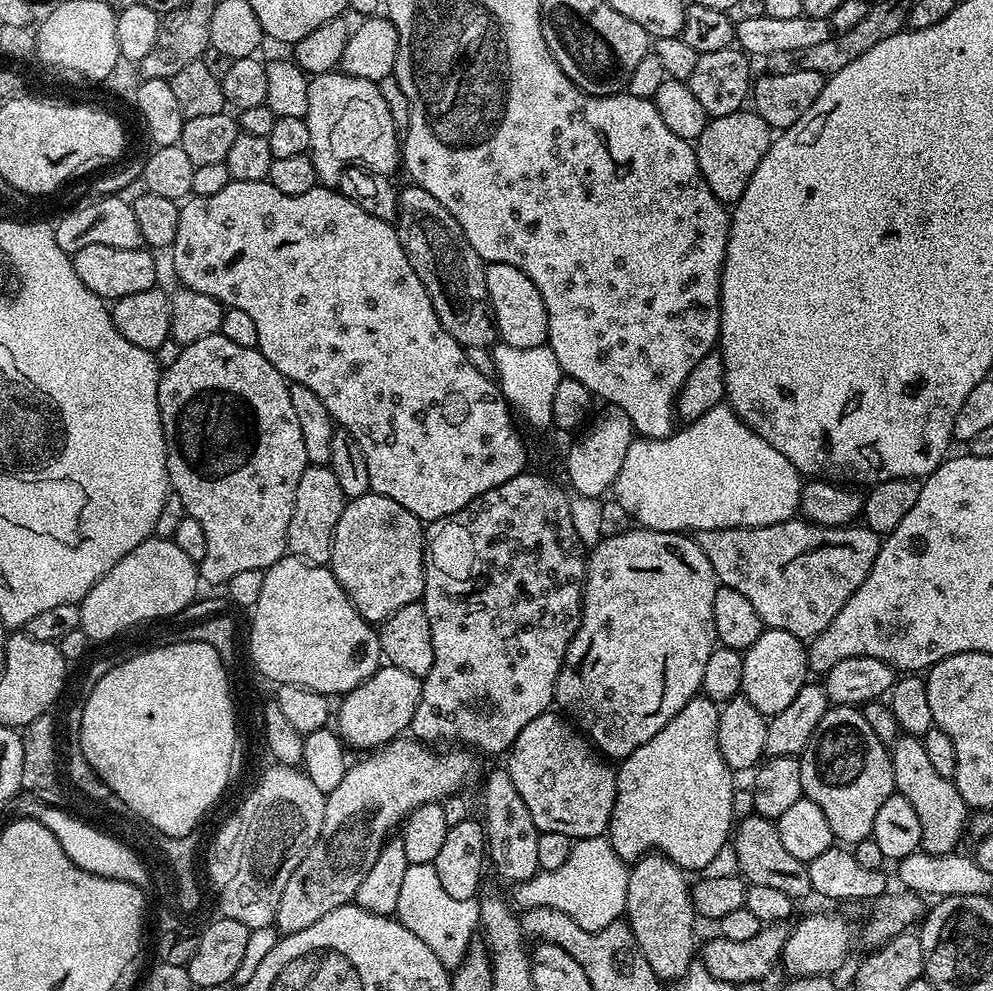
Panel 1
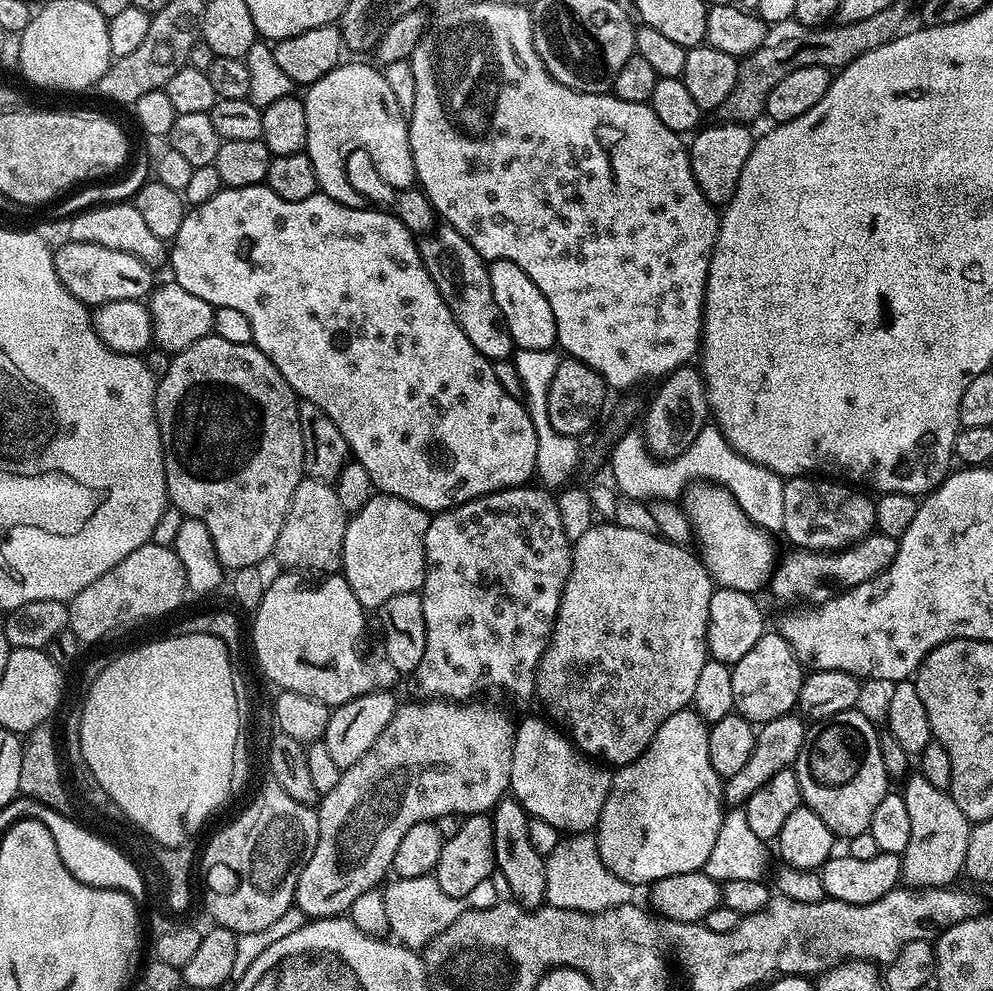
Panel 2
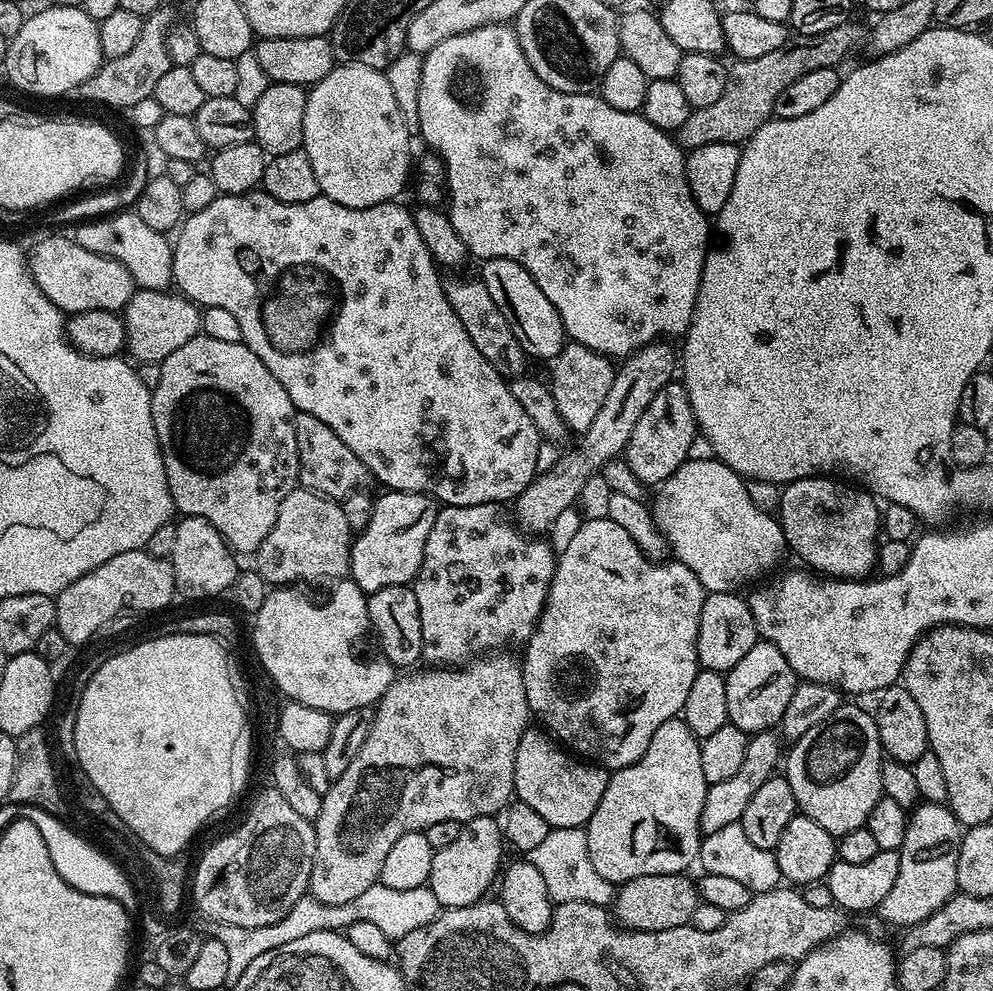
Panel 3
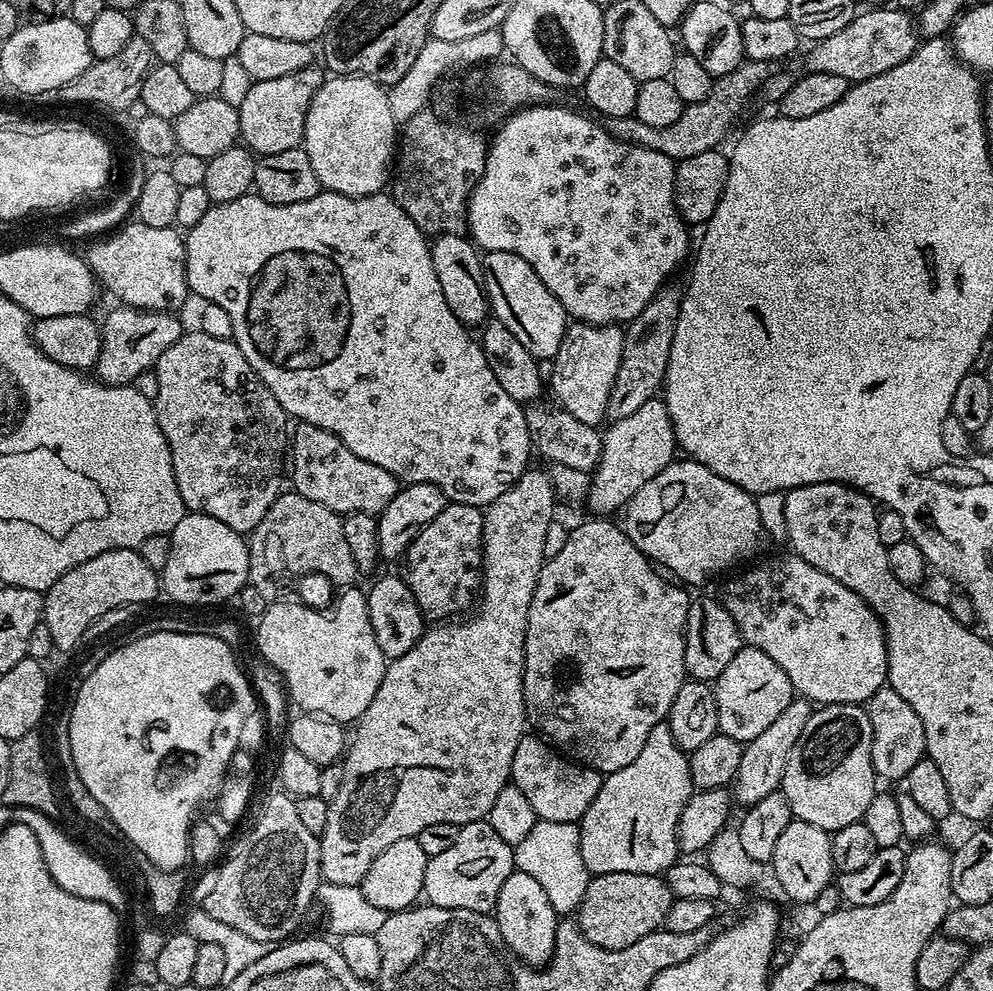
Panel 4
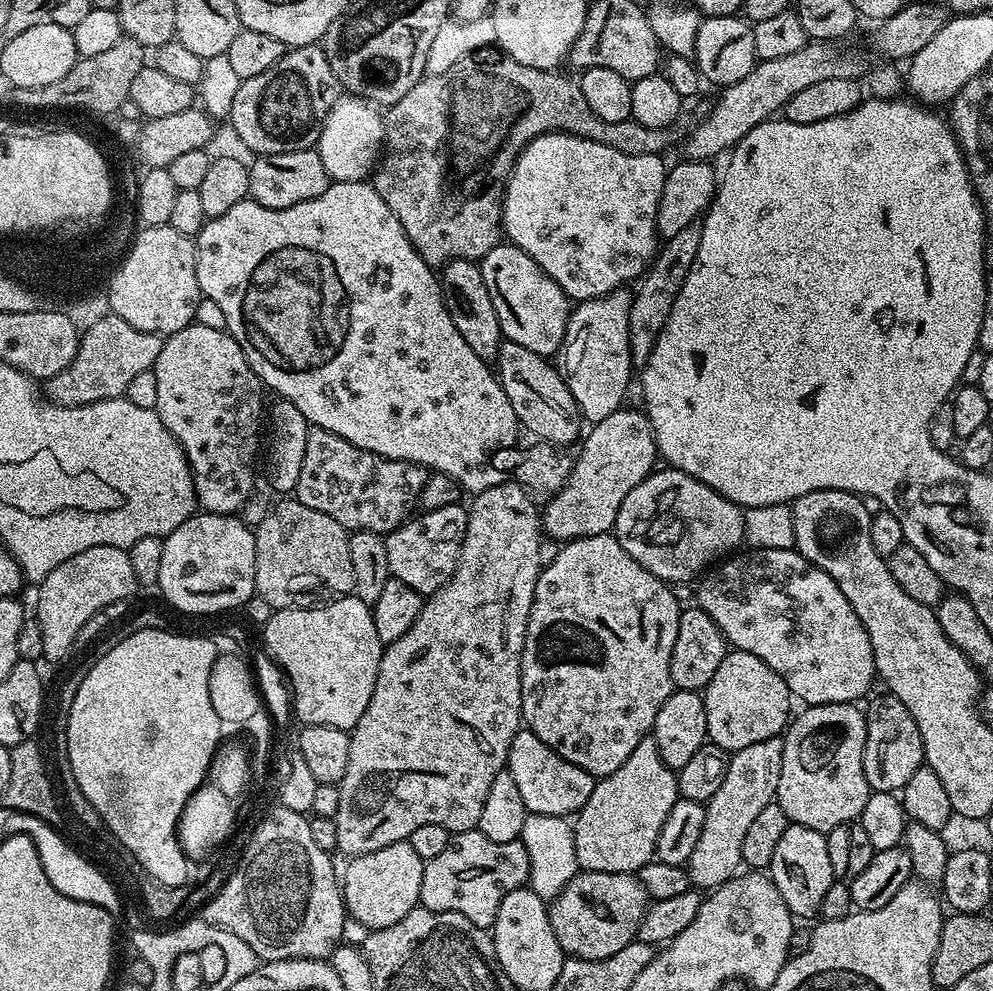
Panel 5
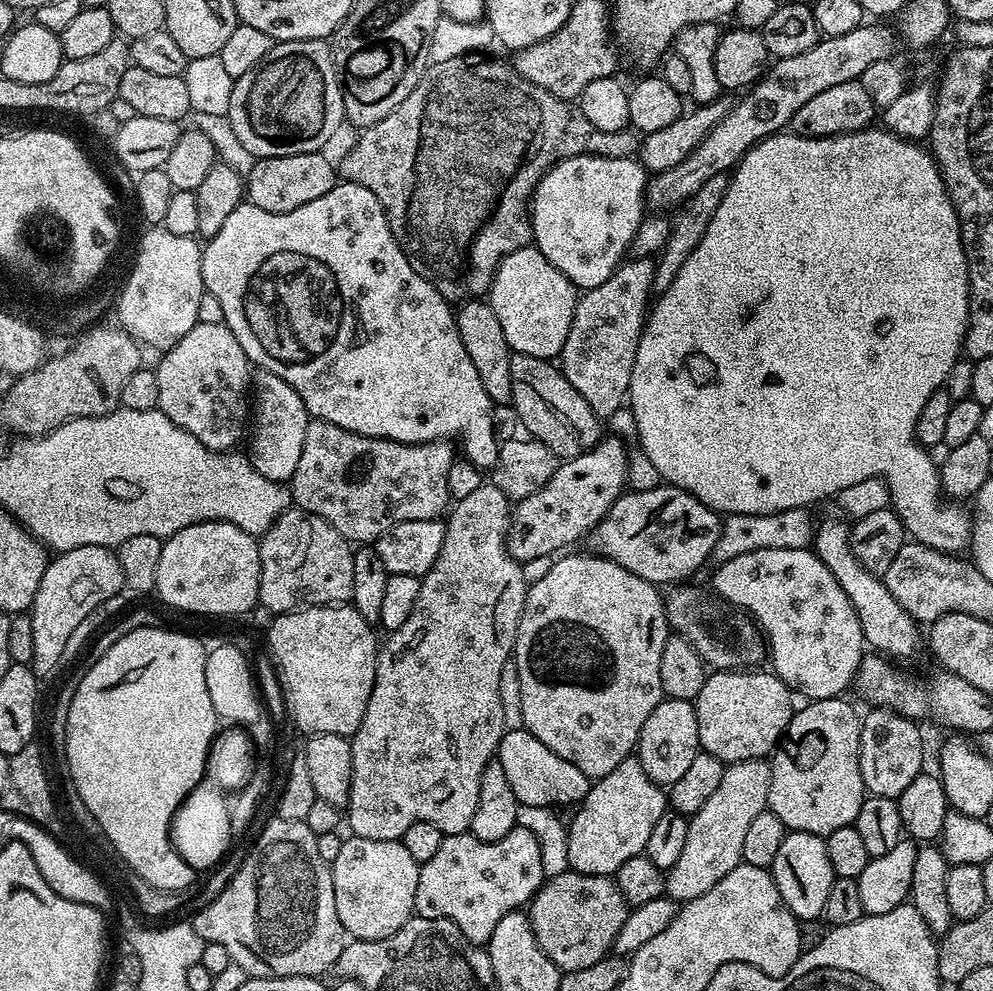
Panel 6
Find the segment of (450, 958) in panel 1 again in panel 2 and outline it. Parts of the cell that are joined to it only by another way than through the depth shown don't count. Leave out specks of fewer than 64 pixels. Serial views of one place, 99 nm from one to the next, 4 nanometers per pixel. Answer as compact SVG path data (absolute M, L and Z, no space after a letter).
M432 874L418 878L396 878L393 881L393 884L383 891L386 914L390 918L388 930L399 943L413 950L427 948L469 908L482 910L498 903L497 881L492 878L478 882L478 886L474 886L474 890L470 890L470 894L466 897L446 894L446 890L438 886L436 877Z

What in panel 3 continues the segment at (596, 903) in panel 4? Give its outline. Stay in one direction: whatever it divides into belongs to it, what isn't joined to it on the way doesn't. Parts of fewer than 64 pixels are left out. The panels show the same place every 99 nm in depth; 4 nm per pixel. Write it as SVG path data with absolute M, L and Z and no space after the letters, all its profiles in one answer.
M675 872L674 874L646 874L642 878L634 878L633 880L627 880L626 883L619 885L614 892L614 920L615 923L619 924L621 928L627 928L634 932L653 932L654 930L674 930L678 926L688 924L691 921L694 910L698 905L701 904L700 889L695 879L691 880L691 875L681 874Z

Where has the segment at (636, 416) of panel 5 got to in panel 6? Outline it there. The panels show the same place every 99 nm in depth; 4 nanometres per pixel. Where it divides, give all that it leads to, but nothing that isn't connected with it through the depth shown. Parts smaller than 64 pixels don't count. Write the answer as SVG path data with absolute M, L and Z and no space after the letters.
M605 435L601 439L599 444L595 444L591 450L588 452L583 452L577 456L565 459L563 462L557 463L554 474L550 478L550 482L546 482L546 486L542 486L542 490L538 490L534 494L530 494L530 498L519 501L514 508L514 519L511 521L510 527L508 529L508 539L506 541L508 546L508 553L513 556L518 561L529 560L530 558L542 558L543 556L555 557L557 554L563 553L565 550L571 549L568 548L571 546L575 540L583 541L585 537L589 535L592 529L604 516L608 515L611 510L611 507L614 506L615 502L622 493L625 491L626 483L628 480L628 452L624 449L624 444L616 436Z

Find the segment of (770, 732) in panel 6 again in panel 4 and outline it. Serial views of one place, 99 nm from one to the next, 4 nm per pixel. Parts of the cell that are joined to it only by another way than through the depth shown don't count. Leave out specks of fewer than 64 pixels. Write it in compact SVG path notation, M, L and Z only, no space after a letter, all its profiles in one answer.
M742 646L738 654L734 654L730 666L722 670L722 674L714 681L714 691L718 702L718 731L741 742L758 738L758 734L767 730L794 698L792 683L790 678L786 678L782 666L778 666L778 662L774 662L774 658L770 658L770 654L766 654L762 649L747 646Z

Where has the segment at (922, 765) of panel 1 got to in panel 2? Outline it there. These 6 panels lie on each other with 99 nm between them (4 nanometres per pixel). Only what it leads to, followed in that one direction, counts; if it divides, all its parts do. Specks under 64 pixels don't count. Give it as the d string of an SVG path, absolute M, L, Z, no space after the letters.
M912 774L903 781L902 795L906 802L906 810L910 814L910 842L906 842L906 850L902 853L902 876L913 888L943 888L951 885L957 875L963 873L966 862L966 846L970 846L972 824L958 810L954 798L948 791L938 790L938 786L928 782L924 776Z

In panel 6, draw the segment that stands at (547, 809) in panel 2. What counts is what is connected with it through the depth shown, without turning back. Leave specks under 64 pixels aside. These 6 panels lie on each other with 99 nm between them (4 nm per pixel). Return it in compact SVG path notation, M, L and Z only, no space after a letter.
M523 726L509 727L505 731L502 742L498 746L495 759L499 760L506 778L510 782L510 790L514 790L517 805L542 806L553 810L561 810L567 804L579 805L586 798L590 787L590 777L582 774L574 762L566 762L566 758L558 758L550 746L538 742L534 734L530 734Z

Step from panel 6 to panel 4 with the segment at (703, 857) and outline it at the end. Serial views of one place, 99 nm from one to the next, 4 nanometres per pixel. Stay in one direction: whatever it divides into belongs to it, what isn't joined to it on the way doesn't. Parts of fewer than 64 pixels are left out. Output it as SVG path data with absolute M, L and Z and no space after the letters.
M793 698L790 706L778 714L778 719L758 734L758 738L747 741L744 744L742 763L738 765L738 774L734 781L734 800L737 805L749 806L756 802L762 802L766 794L777 791L785 783L788 763L790 762L790 750L796 748L798 738L806 730L806 722L810 722L814 711L812 701L803 698Z

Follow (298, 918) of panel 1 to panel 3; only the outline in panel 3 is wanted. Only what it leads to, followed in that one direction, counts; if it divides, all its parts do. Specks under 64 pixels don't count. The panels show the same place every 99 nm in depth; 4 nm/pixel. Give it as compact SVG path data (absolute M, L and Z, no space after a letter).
M496 650L491 654L481 655L475 660L469 660L463 666L428 666L423 670L425 672L416 672L417 670L409 671L407 674L397 675L392 681L390 690L386 690L386 694L382 694L380 703L375 705L372 725L366 734L366 742L362 742L362 750L358 750L358 754L354 758L354 762L350 762L350 766L346 766L346 770L342 770L342 774L328 786L328 791L323 793L324 801L322 802L322 810L318 814L318 818L314 821L316 830L316 849L314 850L314 862L310 870L310 882L308 883L308 892L318 902L326 902L330 906L338 906L346 902L354 902L354 898L358 898L358 894L362 894L365 890L370 890L370 886L374 886L380 879L380 871L382 870L382 862L386 862L386 854L390 854L390 846L394 846L394 842L398 842L398 838L402 838L402 834L410 834L411 832L423 832L425 828L434 826L434 822L450 822L451 820L465 821L473 820L474 818L482 818L483 816L496 816L503 813L504 809L509 804L513 803L516 787L514 786L514 758L518 754L518 742L522 742L522 734L529 731L530 713L528 703L526 702L526 686L524 685L524 669L521 661L516 660L512 656L507 656L507 651Z

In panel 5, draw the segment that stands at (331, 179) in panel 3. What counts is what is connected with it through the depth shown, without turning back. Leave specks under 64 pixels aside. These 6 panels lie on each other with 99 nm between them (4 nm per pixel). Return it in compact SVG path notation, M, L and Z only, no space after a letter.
M341 95L328 111L320 131L317 152L333 181L367 179L379 161L384 141L383 115L363 97Z

